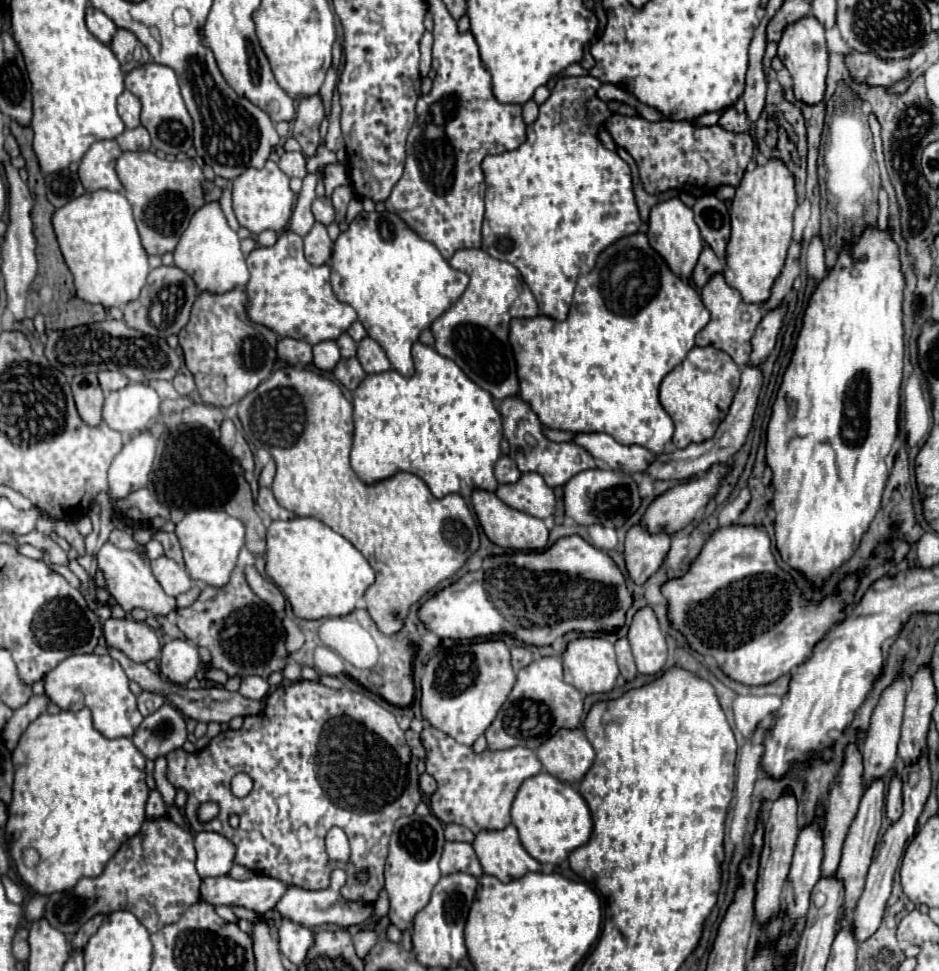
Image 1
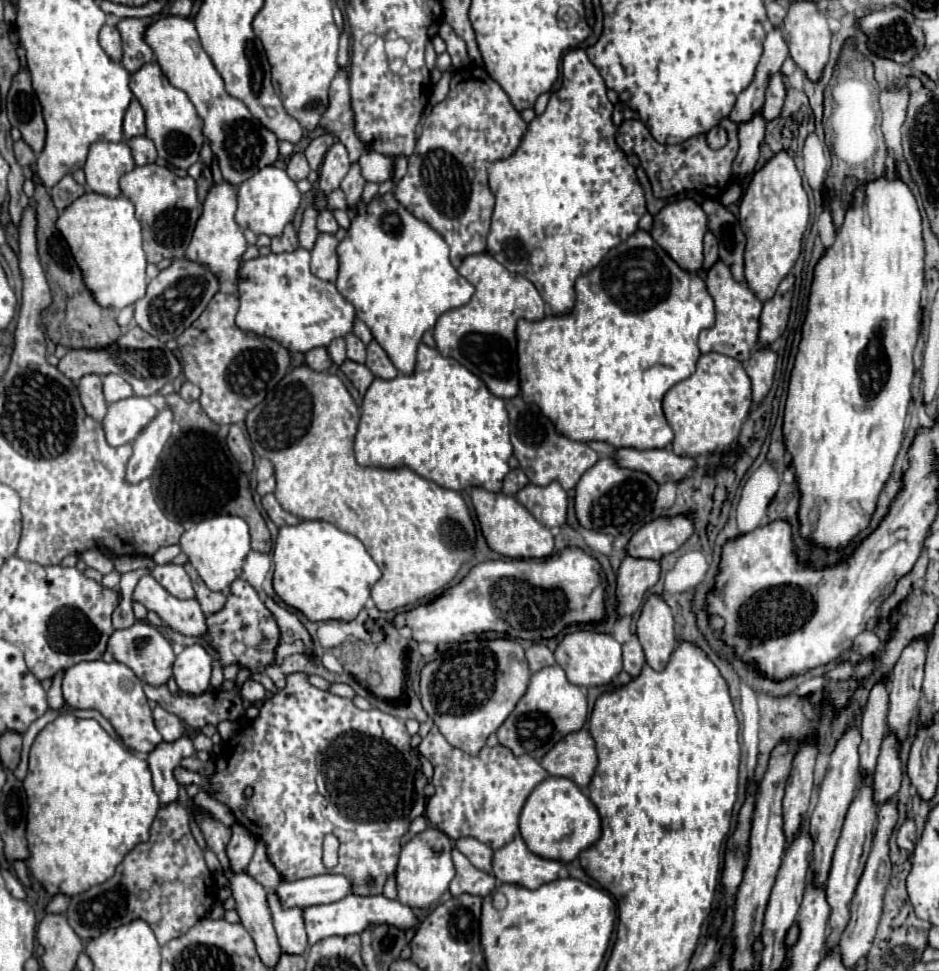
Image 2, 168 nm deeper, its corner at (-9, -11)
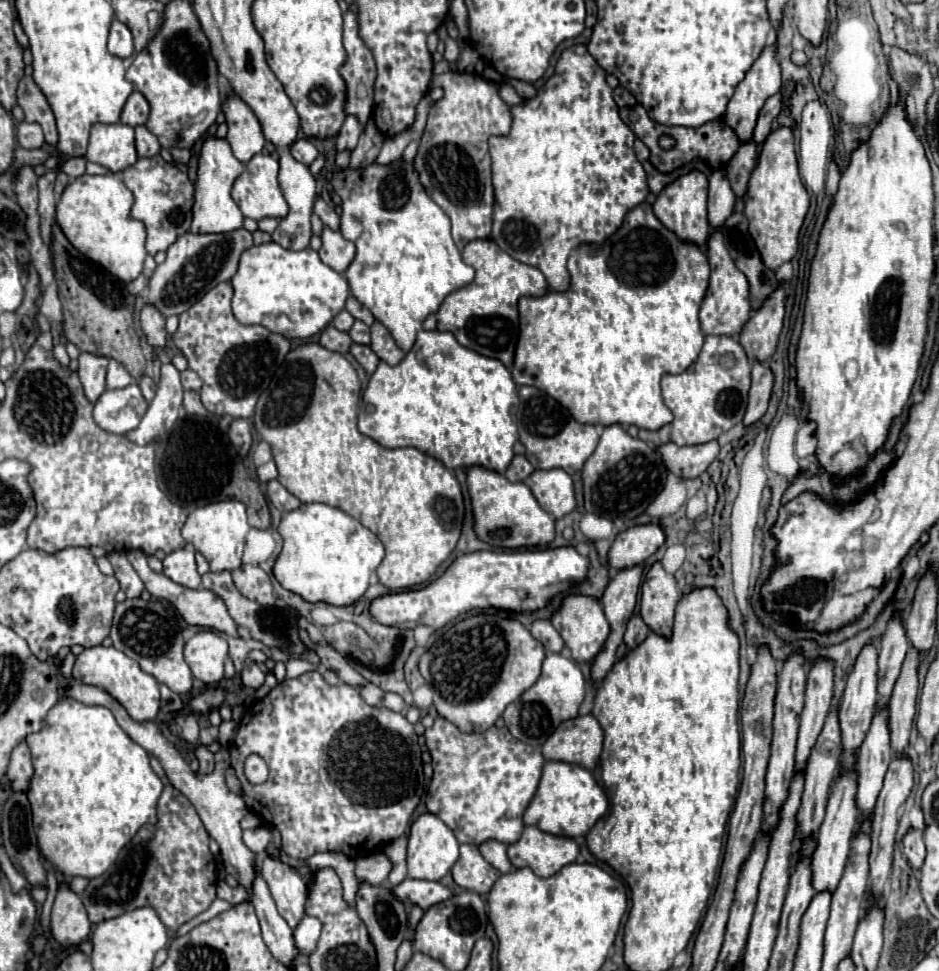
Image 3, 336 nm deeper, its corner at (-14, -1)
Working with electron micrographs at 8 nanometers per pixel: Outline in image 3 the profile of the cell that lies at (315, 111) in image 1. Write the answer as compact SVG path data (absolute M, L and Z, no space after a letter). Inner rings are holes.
M345 14L343 46L347 50L347 62L343 64L343 78L347 82L345 112L355 114L361 124L367 122L373 110L373 84L375 84L375 60L371 50L359 36L359 24L355 14Z

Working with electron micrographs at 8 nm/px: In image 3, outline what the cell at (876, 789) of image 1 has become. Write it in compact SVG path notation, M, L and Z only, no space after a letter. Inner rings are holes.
M909 648L901 674L895 682L891 700L889 700L889 728L891 728L891 746L895 754L901 754L909 742L909 730L913 726L917 710L917 690L919 690L919 660L921 654L917 648Z

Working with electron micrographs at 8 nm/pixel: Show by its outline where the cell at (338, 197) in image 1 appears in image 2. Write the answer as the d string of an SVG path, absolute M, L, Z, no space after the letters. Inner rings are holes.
M354 164L354 166L350 168L350 172L344 176L342 184L340 184L342 192L346 194L346 204L348 204L348 208L356 208L356 204L360 202L360 194L362 194L364 184L366 184L366 182L364 182L364 178L360 176L360 166Z

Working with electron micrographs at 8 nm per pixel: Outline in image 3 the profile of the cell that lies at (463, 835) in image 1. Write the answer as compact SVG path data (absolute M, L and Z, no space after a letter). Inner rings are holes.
M489 840L489 842L481 844L479 850L481 850L483 858L487 858L487 862L491 862L491 866L495 866L499 872L505 874L513 868L509 858L507 858L507 846L505 844L501 844L497 840Z

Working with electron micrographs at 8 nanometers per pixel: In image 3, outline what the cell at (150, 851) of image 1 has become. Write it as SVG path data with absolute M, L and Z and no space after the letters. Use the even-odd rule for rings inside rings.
M165 786L159 798L155 824L145 824L119 852L115 864L99 878L93 878L81 894L93 924L117 918L129 910L151 906L169 930L177 930L187 920L205 912L215 894L215 864L209 852L209 834L193 804L173 786Z

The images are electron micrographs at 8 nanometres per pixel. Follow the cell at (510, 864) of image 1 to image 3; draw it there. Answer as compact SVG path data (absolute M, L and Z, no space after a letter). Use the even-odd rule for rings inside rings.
M525 826L521 838L507 848L515 868L531 868L537 876L549 878L563 866L575 862L579 844L569 836L541 832L537 826Z

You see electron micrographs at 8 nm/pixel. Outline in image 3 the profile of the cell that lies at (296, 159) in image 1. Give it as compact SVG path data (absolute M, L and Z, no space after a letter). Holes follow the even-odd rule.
M301 138L301 140L293 142L293 146L291 146L291 154L293 154L293 158L295 158L295 160L299 160L299 162L303 162L303 164L307 164L307 166L309 166L309 164L317 158L319 150L315 148L315 144L313 144L311 140Z

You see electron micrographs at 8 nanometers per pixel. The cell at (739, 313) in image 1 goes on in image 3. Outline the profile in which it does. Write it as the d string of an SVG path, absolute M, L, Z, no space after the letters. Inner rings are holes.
M715 230L709 236L707 256L709 256L711 274L709 274L709 286L707 286L705 298L699 308L701 330L705 334L723 334L723 336L739 334L751 316L751 304L747 298L747 278L743 278L743 272L739 272L735 262L731 260L731 256L723 244L723 234L719 230Z

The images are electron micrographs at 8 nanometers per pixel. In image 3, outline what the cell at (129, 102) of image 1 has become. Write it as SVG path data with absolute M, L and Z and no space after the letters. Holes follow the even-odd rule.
M133 90L131 96L127 98L123 112L121 112L121 124L129 124L129 126L139 126L145 124L149 118L149 104L145 100L145 96L139 90Z

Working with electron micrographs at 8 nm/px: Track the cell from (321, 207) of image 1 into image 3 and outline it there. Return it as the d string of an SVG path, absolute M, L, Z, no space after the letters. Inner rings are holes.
M317 198L317 200L315 200L313 212L321 218L321 222L323 222L325 226L329 226L331 230L339 230L339 216L337 216L337 212L333 210L333 206L329 206L323 198Z

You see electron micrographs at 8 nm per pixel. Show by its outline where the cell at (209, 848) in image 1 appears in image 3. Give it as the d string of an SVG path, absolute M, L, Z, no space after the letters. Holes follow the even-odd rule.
M257 826L253 830L243 830L243 842L251 852L263 854L271 842L271 832L265 826Z

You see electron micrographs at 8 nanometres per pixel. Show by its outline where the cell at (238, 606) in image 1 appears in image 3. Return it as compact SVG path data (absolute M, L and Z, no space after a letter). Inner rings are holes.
M243 564L233 572L233 582L239 588L239 592L259 604L273 604L275 594L273 594L273 584L267 576L267 572L261 566L253 564Z

